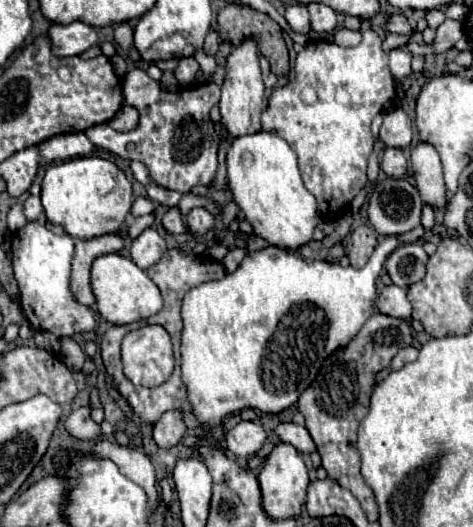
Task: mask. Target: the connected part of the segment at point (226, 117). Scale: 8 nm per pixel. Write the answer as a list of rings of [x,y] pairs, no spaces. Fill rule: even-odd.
[[[243,41],[233,47],[227,57],[227,77],[221,87],[221,123],[225,125],[229,137],[241,137],[261,131],[261,113],[263,113],[265,87],[259,69],[259,53],[255,41]]]

